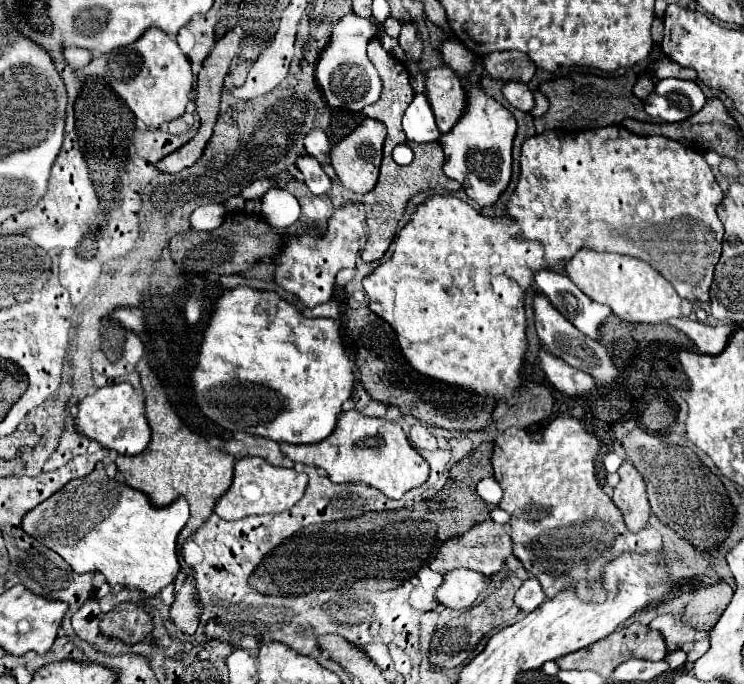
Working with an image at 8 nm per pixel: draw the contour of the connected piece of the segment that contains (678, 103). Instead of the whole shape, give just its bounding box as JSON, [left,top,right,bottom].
[645,78,705,122]

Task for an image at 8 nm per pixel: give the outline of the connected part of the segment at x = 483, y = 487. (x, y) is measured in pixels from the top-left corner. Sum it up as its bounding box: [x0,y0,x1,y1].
[477,478,503,506]

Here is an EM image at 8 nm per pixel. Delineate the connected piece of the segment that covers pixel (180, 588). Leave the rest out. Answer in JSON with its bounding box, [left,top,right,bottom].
[169,558,199,634]

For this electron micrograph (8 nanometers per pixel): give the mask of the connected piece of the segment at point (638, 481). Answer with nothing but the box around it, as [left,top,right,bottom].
[613,460,651,532]

